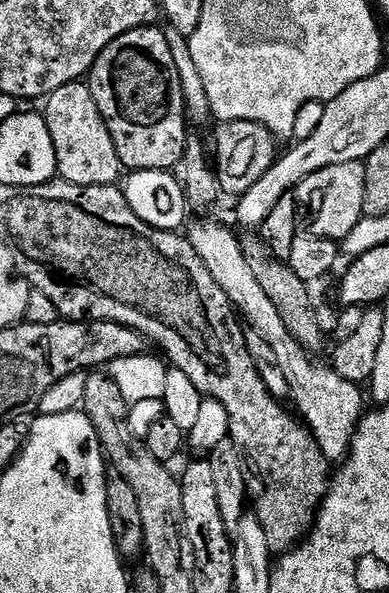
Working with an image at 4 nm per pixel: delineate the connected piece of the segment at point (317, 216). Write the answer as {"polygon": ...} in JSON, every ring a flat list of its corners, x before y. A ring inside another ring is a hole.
{"polygon":[[363,162,347,163,346,165,330,165,326,169,318,169,310,177,306,177,298,188,298,199,306,212,307,230,314,237,326,237,343,241,350,229,358,225,360,220,365,218,364,198,366,197,366,169]]}

